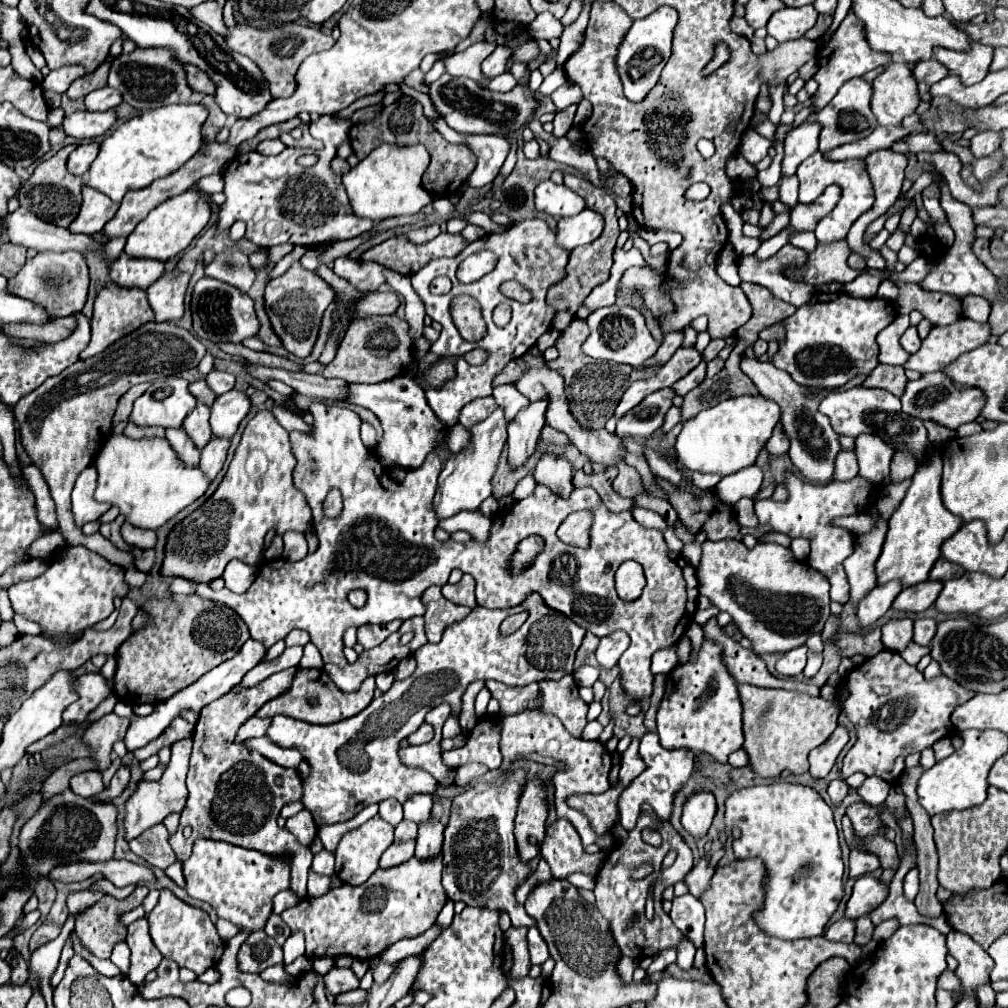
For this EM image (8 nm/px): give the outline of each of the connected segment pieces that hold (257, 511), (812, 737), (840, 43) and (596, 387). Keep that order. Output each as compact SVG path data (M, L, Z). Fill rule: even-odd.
M262 410L248 422L230 466L222 484L202 508L188 514L170 530L160 566L162 576L180 576L196 584L208 584L220 578L226 564L234 558L250 566L260 564L264 560L264 538L272 528L284 534L288 530L306 532L312 526L310 506L306 504L304 494L292 484L296 458L290 450L288 432L276 422L272 412ZM252 450L260 450L268 458L266 472L258 478L252 478L246 472L246 460Z
M750 684L738 686L744 706L744 752L748 754L748 766L760 778L776 778L782 770L804 774L808 770L808 752L822 742L838 726L838 714L842 702L848 698L848 690L840 686L832 700L820 696L808 696L792 690L758 688Z
M852 10L848 12L848 16L842 20L840 28L834 32L832 40L828 44L822 44L816 52L816 60L818 60L818 72L814 76L814 80L820 84L818 92L816 92L816 100L814 100L814 112L822 110L838 92L838 88L846 82L852 80L856 76L862 76L878 66L884 66L890 62L890 54L884 52L872 52L872 48L868 48L868 42L864 42L864 28L860 28L860 20L856 20L852 16Z
M574 318L572 324L568 326L568 330L562 332L562 338L556 344L556 348L560 352L558 360L548 362L548 366L564 376L564 380L566 380L566 394L574 396L574 406L572 406L574 418L578 422L582 422L584 426L588 426L588 428L602 430L604 424L614 416L614 408L616 408L618 400L622 398L622 394L626 392L626 388L634 380L640 380L640 376L648 378L648 376L656 374L656 370L660 366L654 366L654 368L648 368L648 370L636 370L636 368L626 366L626 364L594 360L594 358L590 358L590 356L586 356L582 352L582 342L586 340L586 336L588 336L586 320ZM614 394L616 394L616 402L614 402Z

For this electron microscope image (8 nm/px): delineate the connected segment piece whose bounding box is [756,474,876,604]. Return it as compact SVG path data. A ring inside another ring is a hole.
M788 474L786 488L790 492L786 502L774 502L774 500L756 500L756 516L760 524L770 524L776 532L788 534L788 536L802 536L808 538L812 544L812 552L808 556L808 566L816 568L820 574L824 574L830 582L830 600L838 604L846 604L850 598L850 584L844 572L842 562L854 552L854 534L844 528L830 526L830 520L836 516L846 514L860 514L876 500L876 488L868 484L862 476L856 476L850 482L830 482L830 484L810 484L794 474Z

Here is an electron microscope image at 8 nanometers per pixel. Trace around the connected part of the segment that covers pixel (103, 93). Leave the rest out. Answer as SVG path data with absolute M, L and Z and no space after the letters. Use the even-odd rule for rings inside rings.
M104 86L96 92L90 92L90 96L84 98L84 104L86 104L86 110L104 112L104 110L112 110L118 104L122 104L122 96L120 96L120 92L114 92L114 88Z

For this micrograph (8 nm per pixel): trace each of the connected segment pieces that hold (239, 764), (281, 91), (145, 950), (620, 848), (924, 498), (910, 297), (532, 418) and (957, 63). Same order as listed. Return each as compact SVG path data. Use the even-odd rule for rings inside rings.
M296 667L288 668L272 674L260 684L252 686L252 688L232 688L232 692L220 696L218 700L214 700L212 704L206 704L200 712L200 720L194 728L194 748L192 748L192 756L190 756L190 770L188 770L188 802L186 808L182 810L182 818L180 818L180 826L178 832L170 836L170 846L176 852L178 860L184 862L190 854L192 854L192 844L198 836L202 838L214 838L214 840L222 840L222 842L230 842L234 846L242 846L248 850L260 850L264 854L270 856L284 856L290 862L290 890L298 896L304 898L306 896L306 876L308 876L308 868L312 864L312 852L310 848L304 848L302 844L298 844L298 840L294 840L294 836L288 830L278 828L276 820L278 814L282 810L284 804L292 802L292 800L300 800L302 798L302 778L298 776L298 772L294 768L282 768L274 762L270 762L268 758L264 758L262 754L246 748L244 744L238 744L236 732L238 728L250 718L254 716L268 700L274 700L276 696L284 694L292 684ZM276 778L282 780L282 784L276 784ZM184 826L192 826L192 836L184 838L182 836L182 828Z
M204 2L200 6L194 6L190 12L200 22L208 24L210 28L214 28L214 32L220 34L232 50L248 56L250 60L254 60L258 64L258 68L262 70L264 78L270 84L270 92L272 92L274 98L288 98L288 96L292 96L294 90L296 90L296 72L298 72L302 60L308 58L314 52L322 52L322 50L332 48L332 44L336 42L330 34L324 34L324 32L320 32L320 30L316 30L312 26L300 26L298 22L288 22L288 24L282 24L282 26L276 26L276 28L268 28L268 30L250 28L246 24L236 24L234 28L228 28L224 24L222 8L216 2Z
M140 918L128 926L126 944L132 950L132 966L130 966L128 978L132 980L132 984L140 986L144 982L144 976L152 972L162 960L158 948L150 940L146 918Z
M644 804L644 808L640 810L640 816L638 816L638 822L636 822L636 828L632 832L628 832L628 838L620 844L616 844L606 860L604 860L604 866L600 868L600 872L596 874L596 888L594 888L594 896L596 896L596 906L598 910L604 914L604 918L610 920L610 926L612 926L612 934L616 934L616 944L620 946L622 954L624 956L630 956L634 960L642 960L642 958L648 958L648 956L654 956L658 954L660 950L664 948L676 948L678 942L684 938L684 934L680 934L680 930L674 928L670 916L662 910L662 890L668 886L668 884L676 884L680 882L688 872L692 870L692 852L688 848L688 844L684 842L684 838L674 830L674 826L670 822L664 822L660 820L654 812L652 812L652 806ZM650 826L654 830L658 830L664 838L662 846L660 848L654 848L650 844L644 844L642 842L642 836L640 832ZM670 850L678 850L678 858L676 862L662 870L662 860L664 856L670 852ZM644 862L652 862L654 864L654 872L650 876L646 876L644 880L630 880L630 872L638 866L642 866ZM628 892L638 892L638 900L632 902L628 898ZM648 894L652 894L652 900L654 900L654 920L646 920L644 916L644 904L646 904L646 898Z
M934 454L928 464L920 466L916 474L912 476L912 484L906 492L906 498L898 506L898 510L888 520L888 534L882 548L882 554L876 562L876 574L878 584L884 584L888 580L902 580L902 586L914 586L924 580L928 580L928 572L940 558L940 546L944 540L954 536L960 526L962 518L954 516L946 506L942 504L940 496L940 476L942 476L942 458L940 454Z
M900 280L892 282L898 286L898 314L910 314L912 310L918 310L934 326L954 324L962 318L962 304L958 298L940 292L924 292L918 284L908 284Z
M548 400L530 402L508 422L508 462L522 466L536 448L540 430L546 424Z
M974 42L968 52L956 52L946 48L934 48L934 58L948 68L950 74L956 74L962 84L976 84L988 74L992 62L992 46Z

